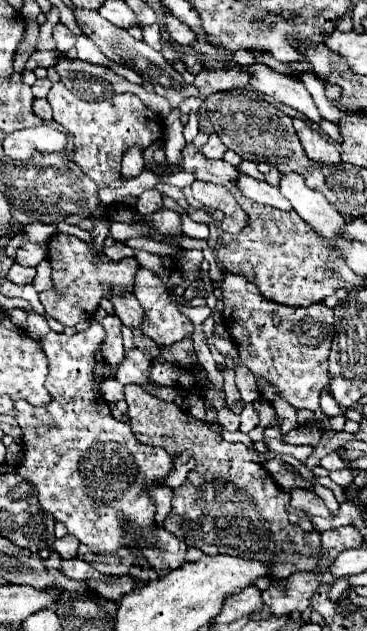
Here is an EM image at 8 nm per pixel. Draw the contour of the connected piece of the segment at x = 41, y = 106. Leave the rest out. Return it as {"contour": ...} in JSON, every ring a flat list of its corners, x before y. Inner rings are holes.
{"contour":[[36,98,34,100,34,112,40,118,44,118,44,120,50,120,52,118,52,108,50,108,50,104,48,104,46,98]]}

